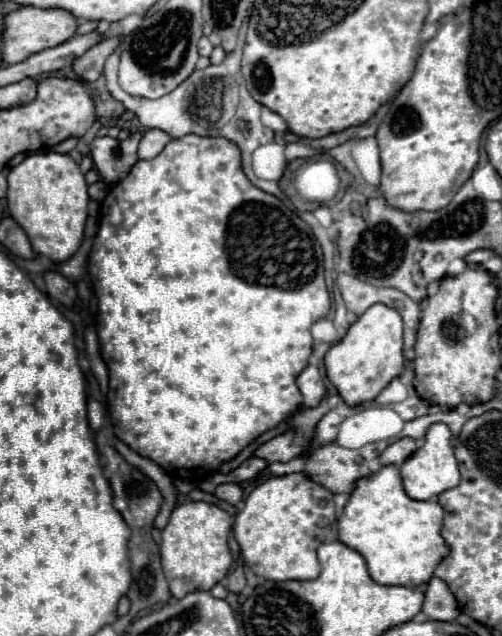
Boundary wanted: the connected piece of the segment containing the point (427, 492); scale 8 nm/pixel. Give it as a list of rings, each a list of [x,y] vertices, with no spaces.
[[[433,424],[425,436],[425,444],[413,454],[409,456],[403,466],[401,466],[401,478],[403,478],[403,486],[409,498],[413,500],[433,500],[437,498],[441,492],[453,488],[459,484],[461,476],[459,476],[459,468],[457,468],[457,460],[453,456],[453,446],[451,446],[451,432],[445,424]]]

